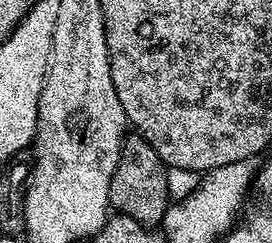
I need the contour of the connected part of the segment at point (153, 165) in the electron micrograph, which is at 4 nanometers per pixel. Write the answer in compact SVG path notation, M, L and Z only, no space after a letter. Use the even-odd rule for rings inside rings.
M131 134L124 139L119 151L117 170L109 182L109 202L111 208L120 216L128 216L148 226L159 226L163 223L169 201L172 199L171 184L167 181L169 169L159 159L157 150L141 135Z

